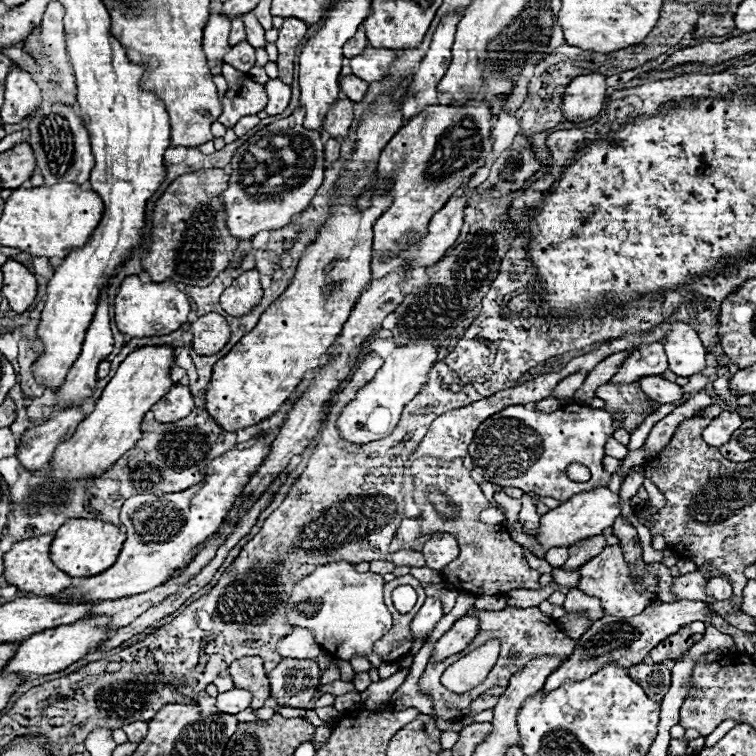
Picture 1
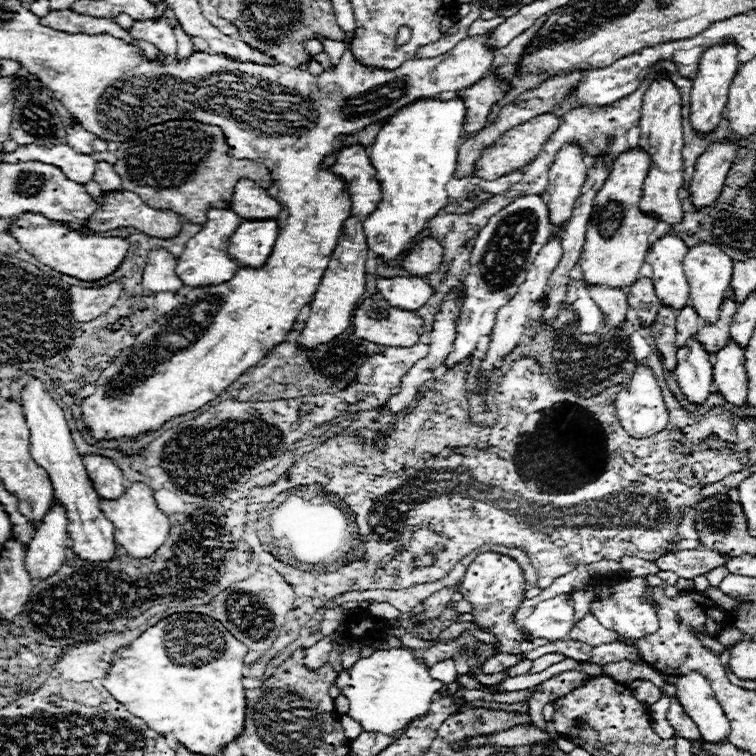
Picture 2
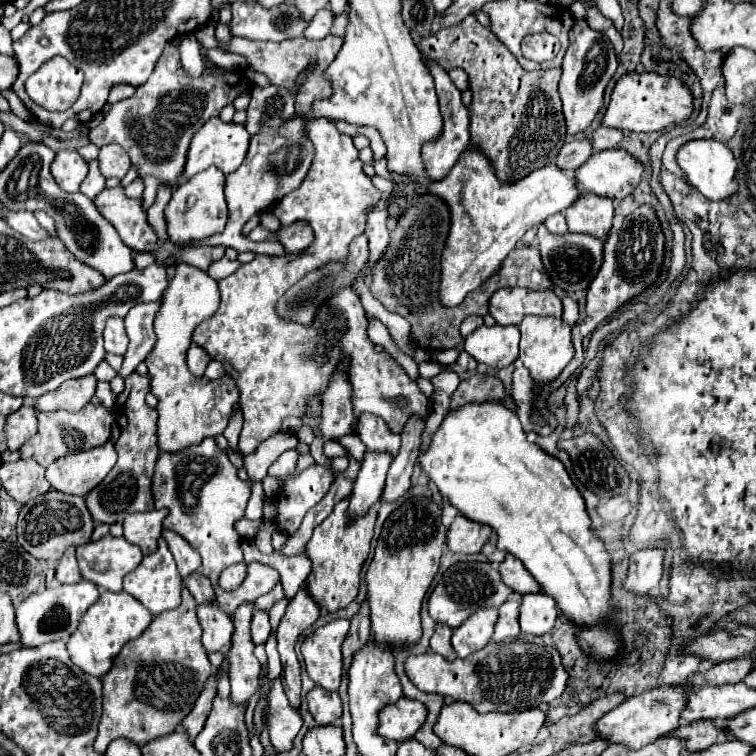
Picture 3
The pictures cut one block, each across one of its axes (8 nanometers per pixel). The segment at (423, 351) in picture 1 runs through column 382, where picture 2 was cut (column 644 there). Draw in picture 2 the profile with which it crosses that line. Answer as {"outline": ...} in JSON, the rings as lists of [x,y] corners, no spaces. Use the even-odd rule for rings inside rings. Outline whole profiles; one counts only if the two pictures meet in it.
{"outline":[[[636,366],[634,368],[630,384],[626,384],[618,392],[614,406],[616,406],[616,416],[618,416],[620,424],[634,438],[646,438],[650,434],[656,434],[662,428],[666,428],[666,424],[668,424],[668,410],[664,406],[662,390],[658,386],[658,380],[656,380],[654,372],[648,366]]]}

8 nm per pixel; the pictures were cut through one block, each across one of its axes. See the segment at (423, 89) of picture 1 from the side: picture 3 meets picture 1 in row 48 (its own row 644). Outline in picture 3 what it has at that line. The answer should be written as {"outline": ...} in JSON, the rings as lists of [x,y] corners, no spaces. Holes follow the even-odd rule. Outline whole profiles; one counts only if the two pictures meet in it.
{"outline":[[[436,624],[434,636],[430,638],[430,650],[436,654],[442,654],[446,660],[454,660],[456,652],[452,650],[450,638],[452,638],[452,628],[448,628],[444,624]]]}

